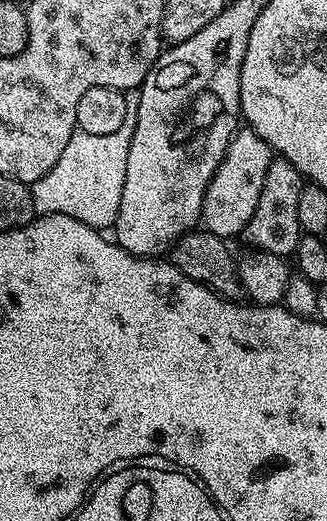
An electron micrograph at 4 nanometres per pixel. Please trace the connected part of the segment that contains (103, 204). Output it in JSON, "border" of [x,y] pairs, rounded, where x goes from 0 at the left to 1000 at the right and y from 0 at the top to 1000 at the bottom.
{"border":[[[382,238],[367,244],[367,251],[343,251],[343,259],[242,253],[208,267],[208,282],[196,282],[183,305],[171,305],[171,321],[159,321],[159,328],[147,328],[147,336],[135,336],[119,347],[101,349],[107,411],[180,409],[245,420],[284,440],[333,441],[349,430],[364,359],[379,351],[398,251],[401,242]]]}

